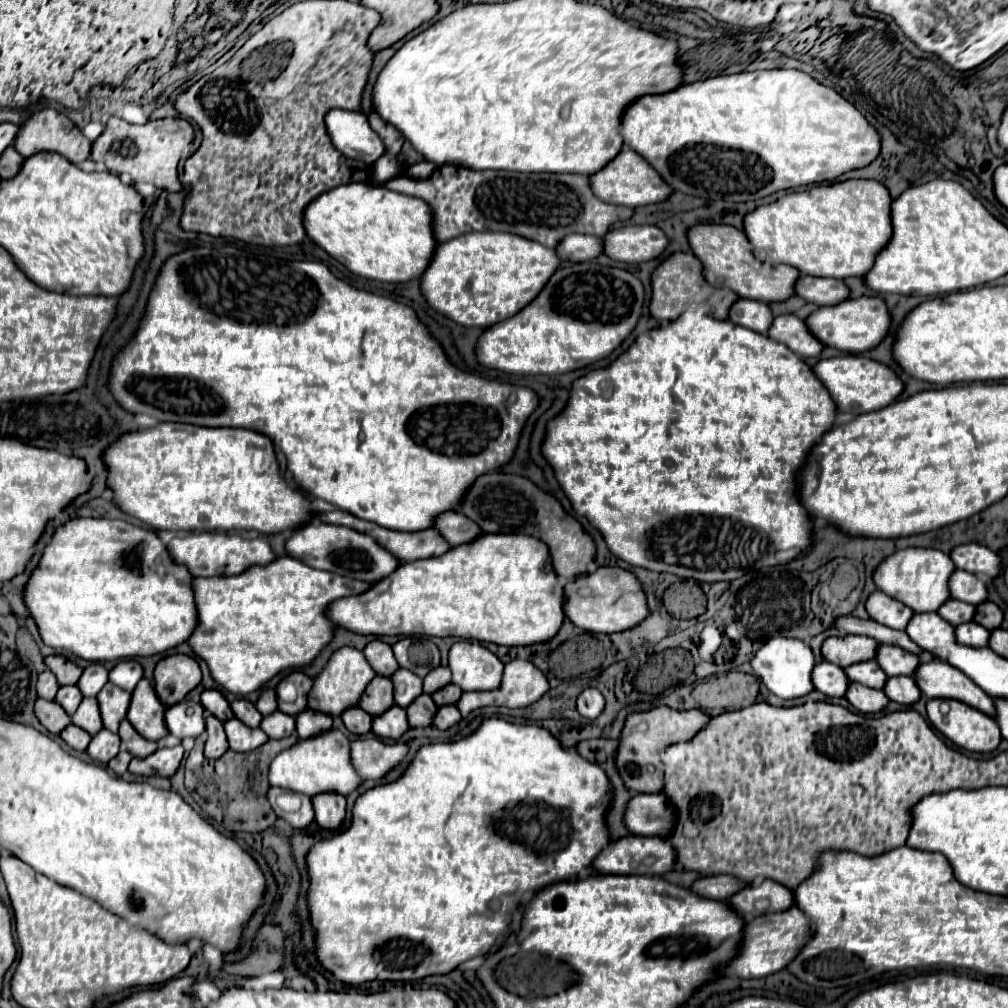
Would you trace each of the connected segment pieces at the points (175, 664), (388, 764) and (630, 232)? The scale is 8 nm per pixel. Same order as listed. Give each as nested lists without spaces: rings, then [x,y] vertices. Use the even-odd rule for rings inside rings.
[[[173,654],[157,662],[153,676],[157,698],[165,706],[173,706],[201,682],[201,668],[191,656]]]
[[[375,736],[369,738],[355,738],[349,742],[351,756],[357,756],[357,772],[365,780],[379,780],[383,778],[395,764],[403,760],[407,754],[407,746],[397,744],[385,744]]]
[[[623,226],[609,230],[601,240],[605,256],[629,264],[653,260],[667,246],[667,236],[657,226]]]

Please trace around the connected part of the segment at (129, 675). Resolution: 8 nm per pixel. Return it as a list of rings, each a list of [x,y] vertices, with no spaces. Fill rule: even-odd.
[[[131,658],[117,662],[109,670],[109,682],[123,688],[123,690],[127,690],[127,692],[133,690],[133,686],[141,680],[141,676],[143,676],[141,664],[137,660],[131,660]]]

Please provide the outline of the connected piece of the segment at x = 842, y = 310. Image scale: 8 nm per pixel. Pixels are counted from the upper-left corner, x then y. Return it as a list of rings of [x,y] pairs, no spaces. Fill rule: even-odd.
[[[861,296],[849,298],[835,306],[821,306],[819,310],[811,312],[805,318],[809,332],[825,346],[843,350],[843,352],[867,352],[881,342],[881,338],[889,332],[889,312],[881,298],[875,296]]]

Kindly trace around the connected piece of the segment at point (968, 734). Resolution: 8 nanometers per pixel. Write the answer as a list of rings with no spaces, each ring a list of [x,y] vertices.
[[[933,698],[927,700],[927,716],[931,720],[931,724],[945,736],[949,738],[953,744],[969,750],[969,752],[991,752],[997,748],[999,740],[1001,740],[1001,732],[997,722],[983,714],[977,708],[971,708],[959,700],[953,698]]]

